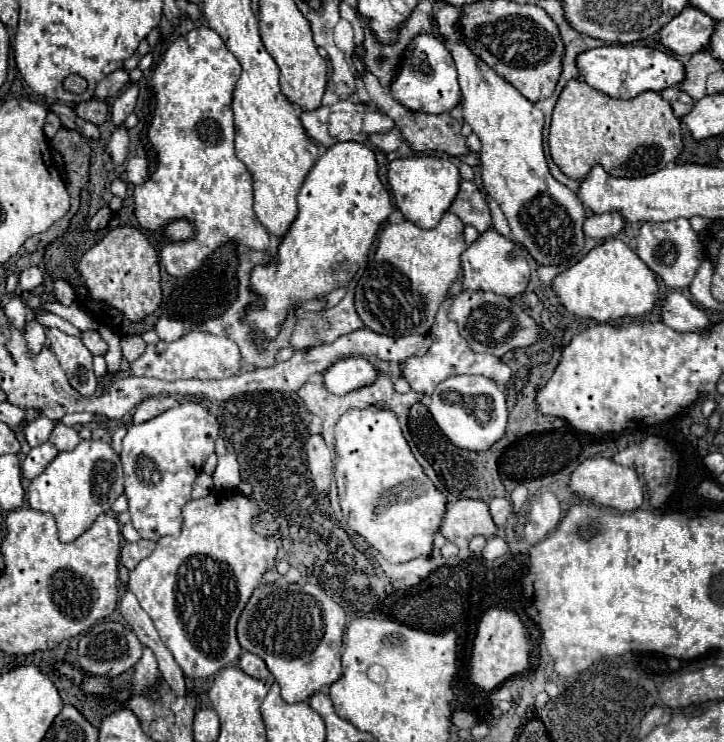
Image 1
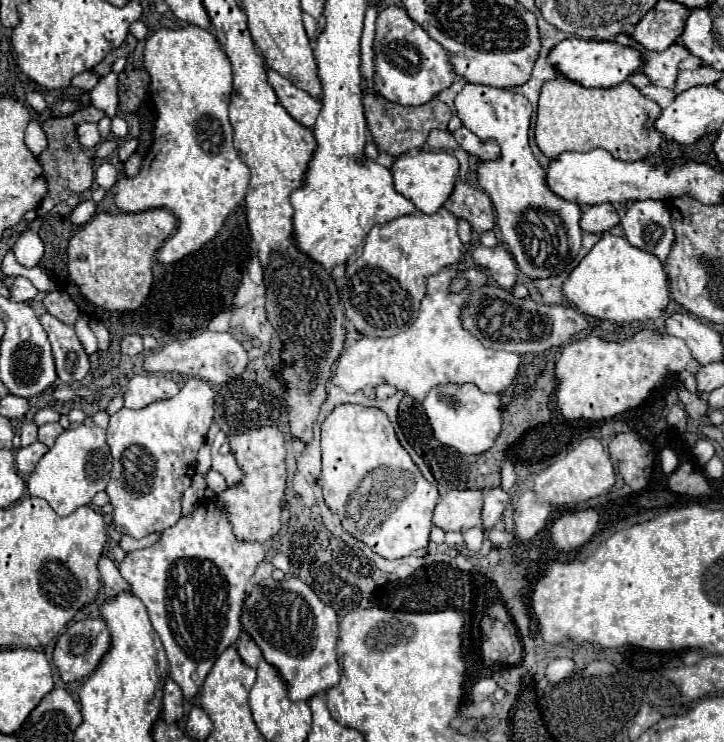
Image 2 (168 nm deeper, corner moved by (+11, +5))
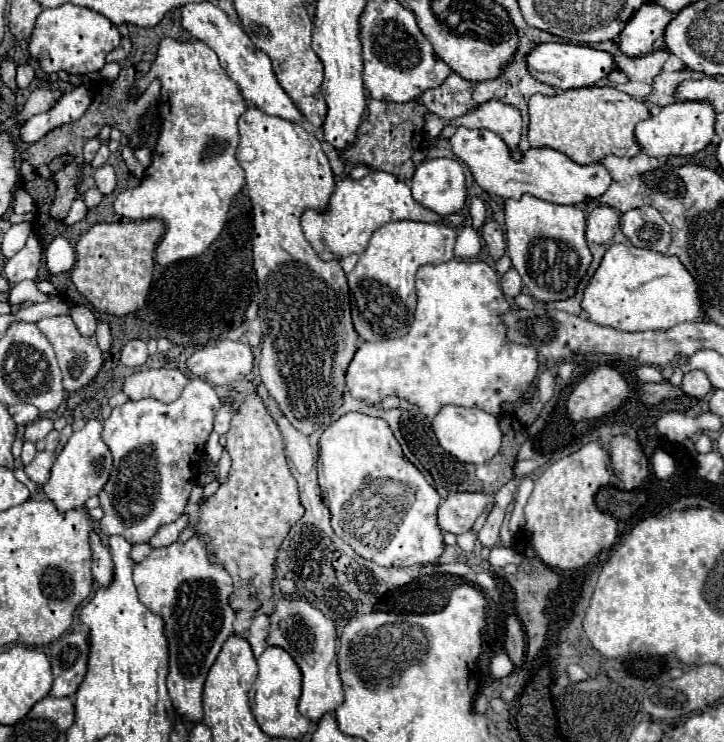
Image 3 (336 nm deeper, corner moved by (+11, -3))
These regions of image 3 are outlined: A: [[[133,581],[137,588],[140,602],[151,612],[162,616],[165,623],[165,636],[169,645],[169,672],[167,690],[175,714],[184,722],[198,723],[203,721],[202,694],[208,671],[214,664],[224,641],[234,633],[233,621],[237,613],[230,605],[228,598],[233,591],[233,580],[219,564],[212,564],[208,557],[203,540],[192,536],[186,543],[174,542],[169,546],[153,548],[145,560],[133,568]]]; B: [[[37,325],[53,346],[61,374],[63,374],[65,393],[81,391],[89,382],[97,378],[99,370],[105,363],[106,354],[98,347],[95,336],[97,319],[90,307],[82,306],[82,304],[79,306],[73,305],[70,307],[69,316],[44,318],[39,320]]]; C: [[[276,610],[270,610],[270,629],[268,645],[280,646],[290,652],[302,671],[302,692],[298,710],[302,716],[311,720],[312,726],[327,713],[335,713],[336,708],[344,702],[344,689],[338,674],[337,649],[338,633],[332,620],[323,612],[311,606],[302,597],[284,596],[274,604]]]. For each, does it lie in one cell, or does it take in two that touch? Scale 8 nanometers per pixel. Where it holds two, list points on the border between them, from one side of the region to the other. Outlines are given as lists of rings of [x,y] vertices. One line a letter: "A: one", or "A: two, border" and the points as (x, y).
A: one
B: two, border (70, 315), (71, 320), (81, 333), (84, 335), (94, 335)
C: one

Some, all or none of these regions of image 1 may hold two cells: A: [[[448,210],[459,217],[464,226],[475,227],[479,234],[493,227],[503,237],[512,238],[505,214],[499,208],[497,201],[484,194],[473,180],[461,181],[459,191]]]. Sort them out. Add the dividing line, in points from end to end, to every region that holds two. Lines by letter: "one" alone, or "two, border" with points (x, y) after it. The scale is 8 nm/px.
A: two, border (486, 195), (490, 211), (492, 226)

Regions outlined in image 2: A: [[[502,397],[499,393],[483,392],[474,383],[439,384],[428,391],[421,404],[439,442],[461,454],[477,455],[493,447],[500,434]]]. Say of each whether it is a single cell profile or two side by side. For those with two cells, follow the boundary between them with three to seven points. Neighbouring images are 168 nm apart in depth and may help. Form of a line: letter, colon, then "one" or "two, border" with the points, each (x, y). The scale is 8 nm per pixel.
A: one

